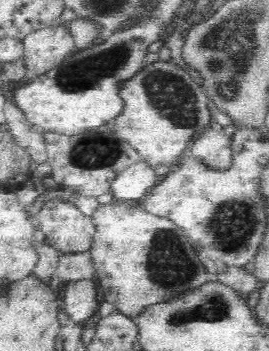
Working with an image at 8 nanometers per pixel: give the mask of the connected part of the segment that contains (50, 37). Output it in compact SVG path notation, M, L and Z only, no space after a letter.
M63 22L38 28L20 40L24 46L24 65L34 69L37 77L78 51L69 27Z

